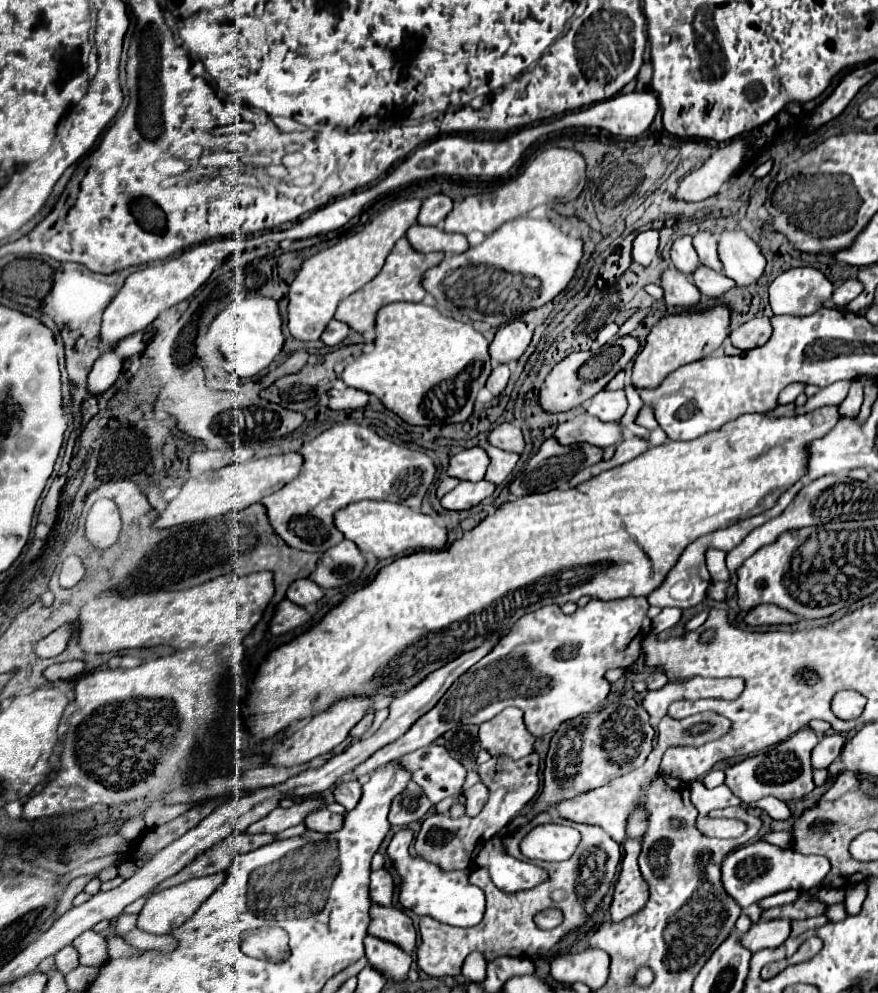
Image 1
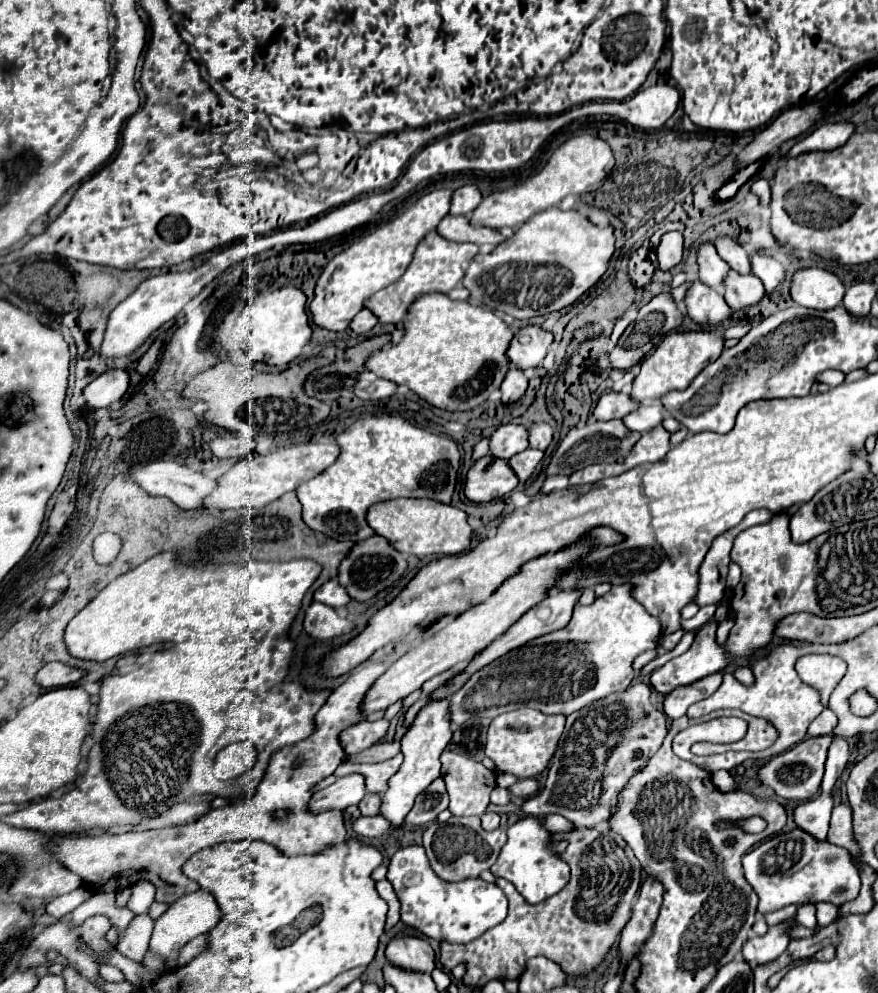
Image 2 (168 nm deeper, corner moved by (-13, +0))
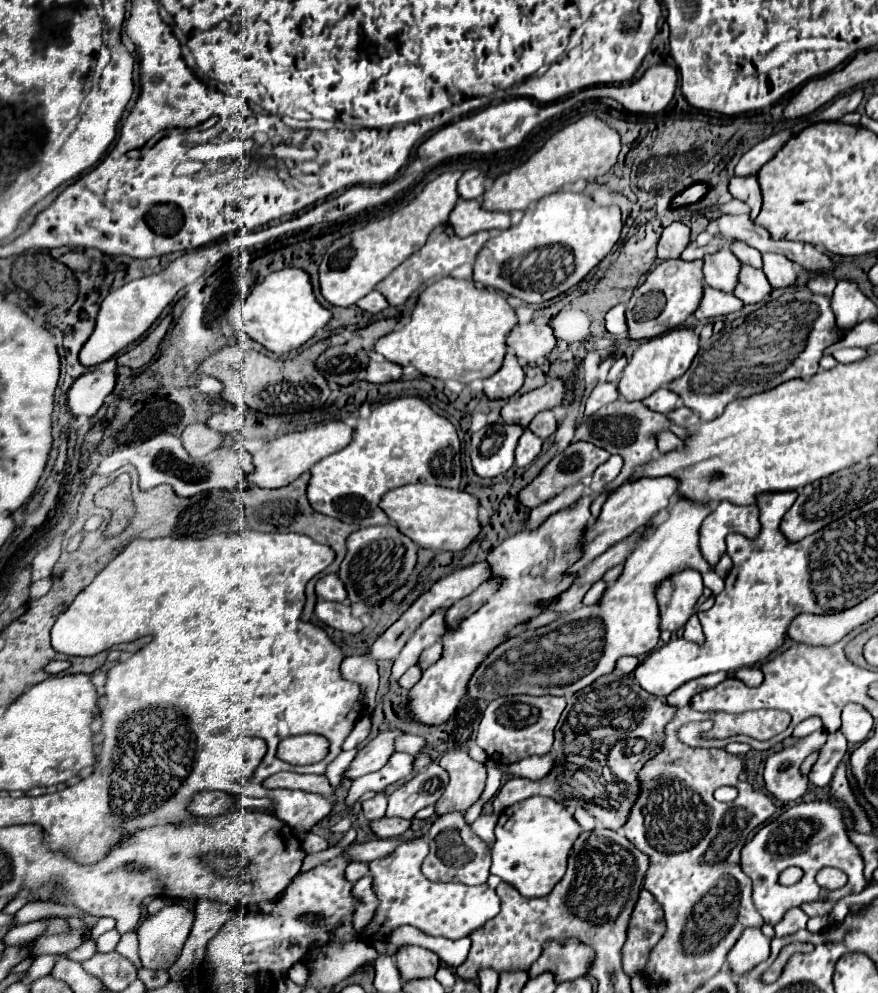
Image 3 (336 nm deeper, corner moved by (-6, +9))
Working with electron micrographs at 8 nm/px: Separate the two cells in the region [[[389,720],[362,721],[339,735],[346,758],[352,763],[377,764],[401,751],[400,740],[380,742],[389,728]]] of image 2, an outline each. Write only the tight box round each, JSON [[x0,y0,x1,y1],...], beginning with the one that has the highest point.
[[339,718,390,756],[346,740,400,764]]

